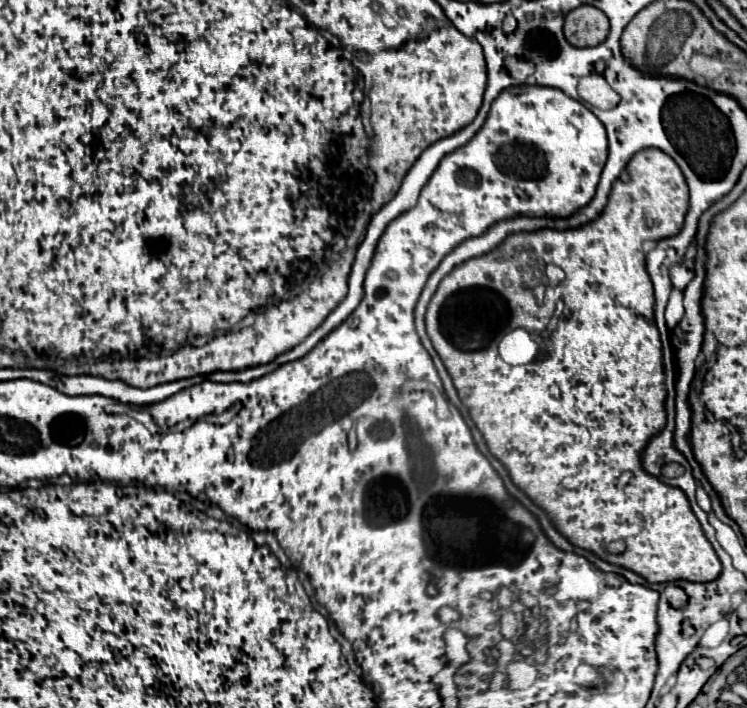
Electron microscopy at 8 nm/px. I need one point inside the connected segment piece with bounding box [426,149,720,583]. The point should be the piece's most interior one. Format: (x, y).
(566, 427)

